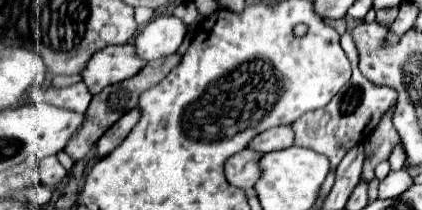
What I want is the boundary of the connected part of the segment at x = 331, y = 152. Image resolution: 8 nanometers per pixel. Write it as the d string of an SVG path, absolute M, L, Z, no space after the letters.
M345 33L341 37L341 47L347 55L347 59L351 61L351 67L353 67L353 75L349 79L349 83L345 85L345 89L341 89L325 107L321 109L315 109L315 111L309 111L305 115L301 115L291 127L295 131L295 145L299 147L307 147L307 149L313 149L321 155L325 155L331 163L331 171L337 169L339 161L345 157L345 153L363 143L367 139L367 135L371 135L371 131L377 127L379 119L395 105L397 101L397 95L395 95L395 89L389 89L389 87L377 87L373 85L371 81L367 81L361 73L359 73L359 55L357 55L357 49L353 45L353 39L349 33Z

